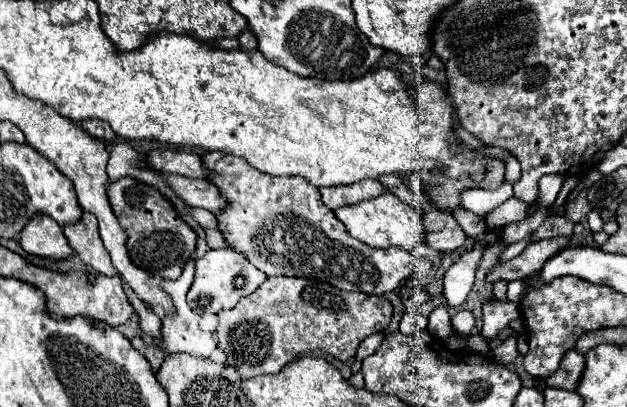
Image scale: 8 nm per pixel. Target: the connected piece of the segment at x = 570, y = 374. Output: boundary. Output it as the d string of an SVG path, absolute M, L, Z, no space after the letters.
M572 349L570 353L566 353L566 361L562 361L562 369L558 369L558 373L554 373L554 377L548 377L546 383L548 383L548 387L560 387L560 389L574 391L584 373L584 367L586 367L584 355L578 353L576 349Z

